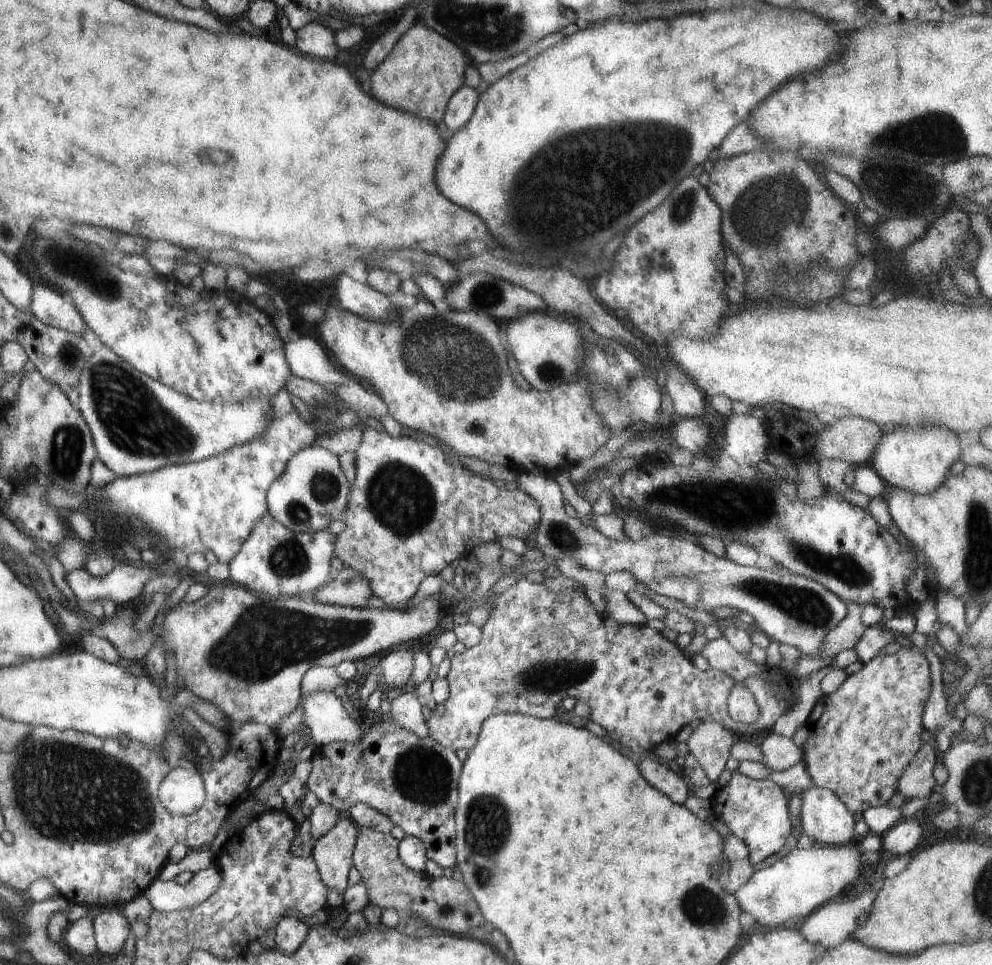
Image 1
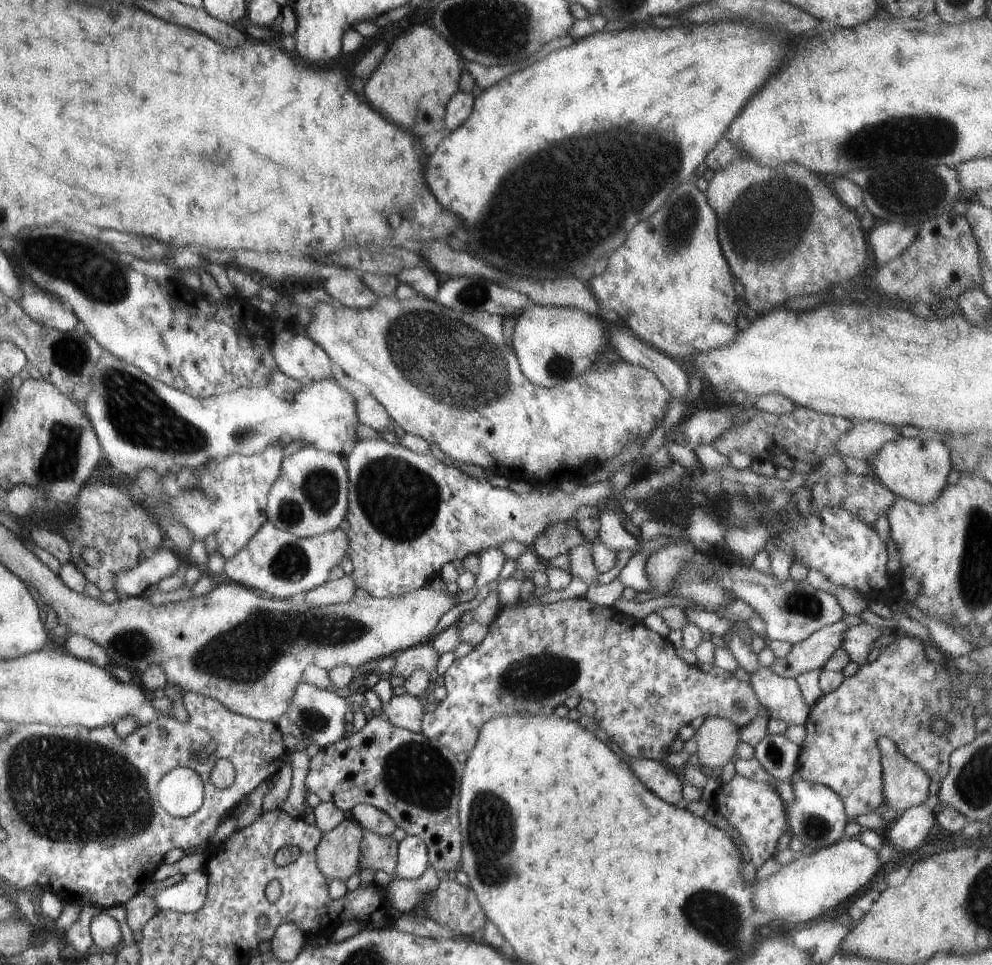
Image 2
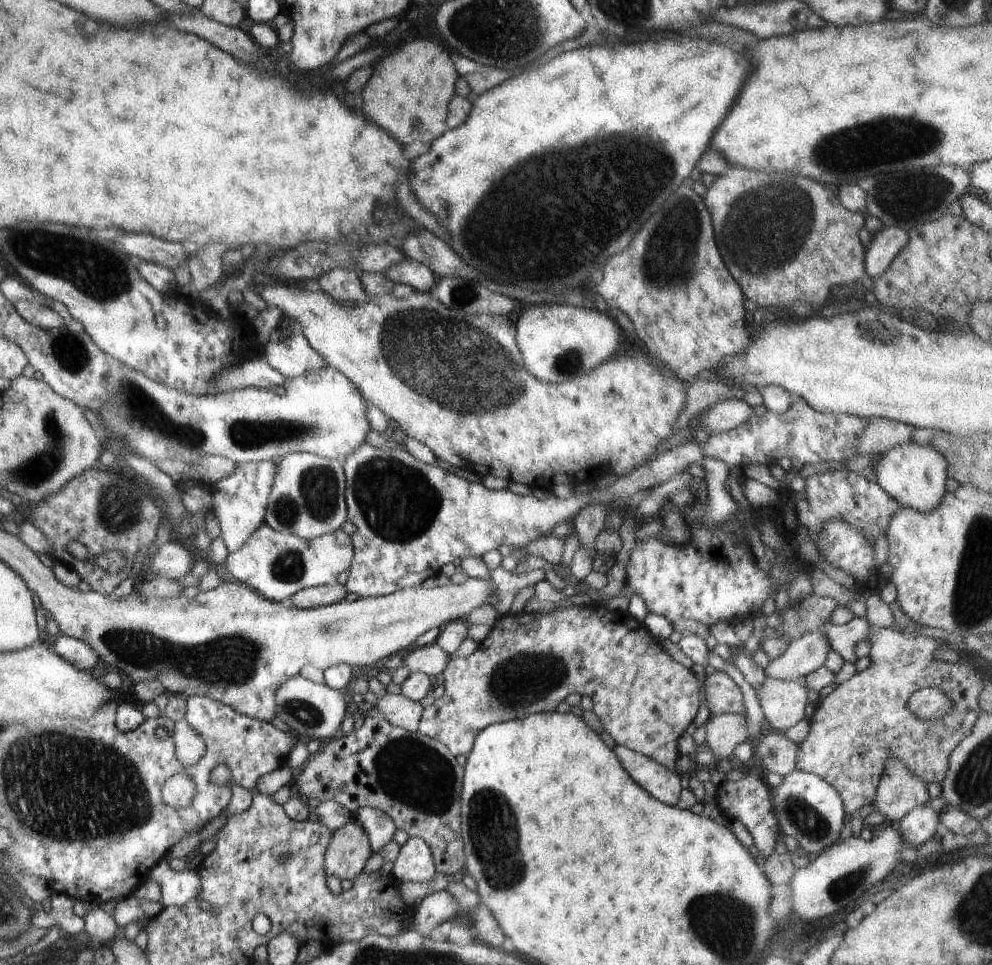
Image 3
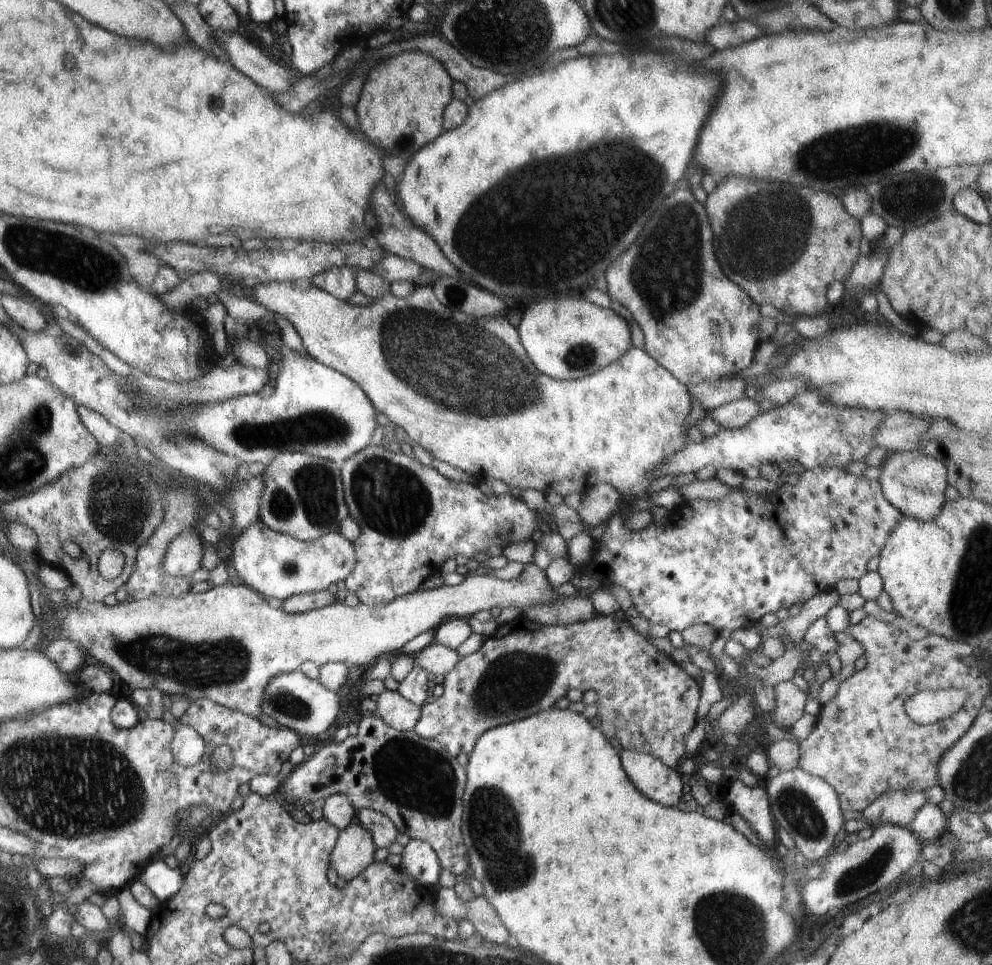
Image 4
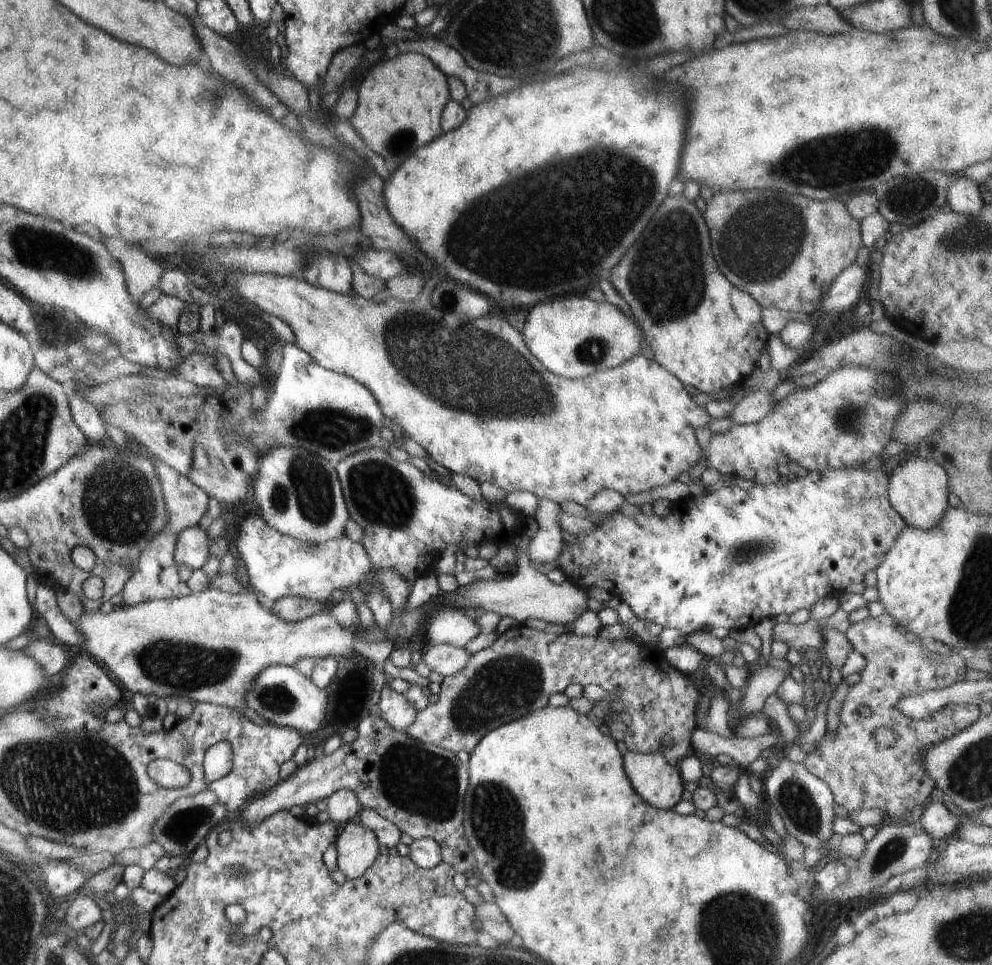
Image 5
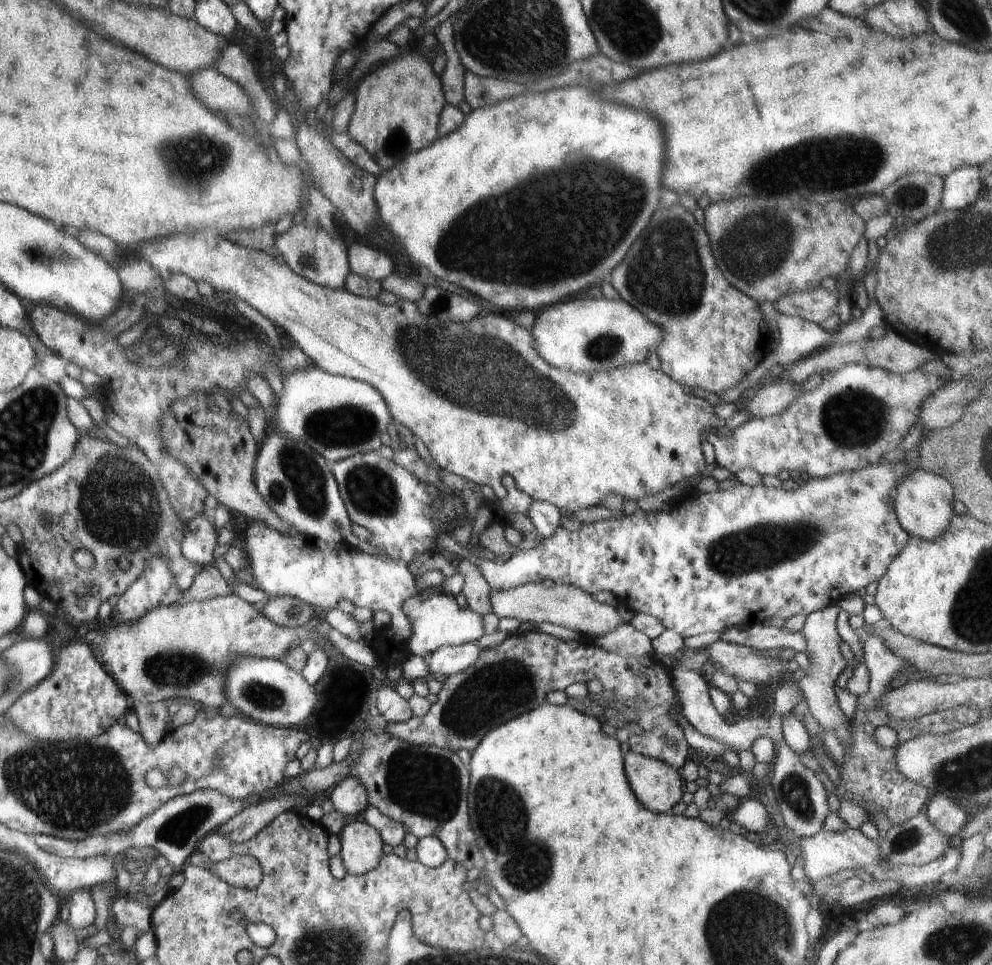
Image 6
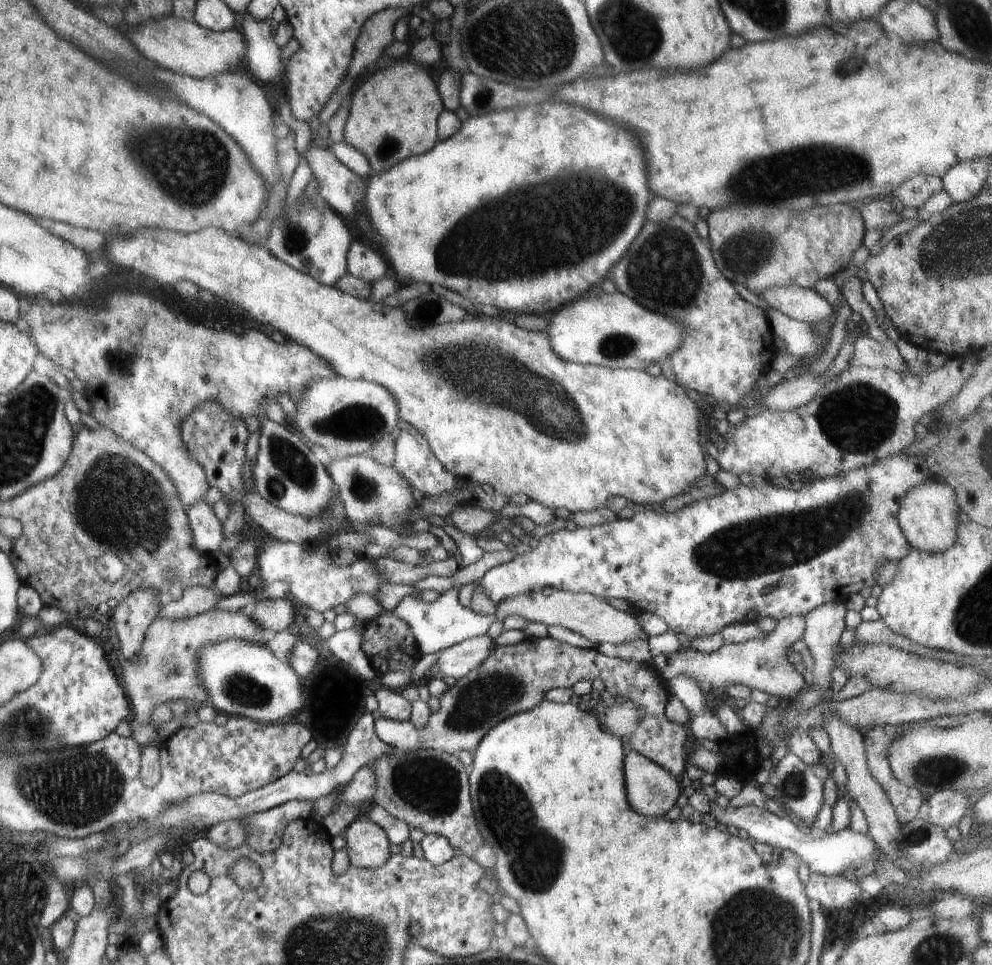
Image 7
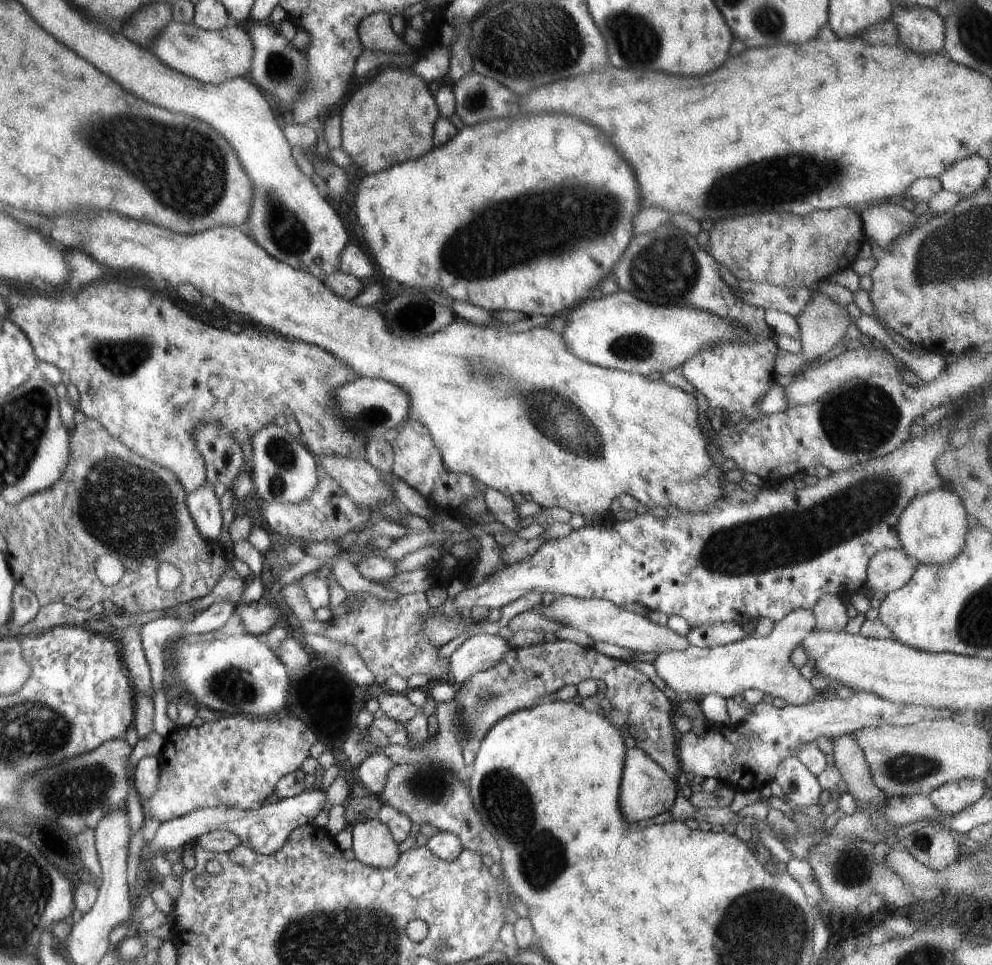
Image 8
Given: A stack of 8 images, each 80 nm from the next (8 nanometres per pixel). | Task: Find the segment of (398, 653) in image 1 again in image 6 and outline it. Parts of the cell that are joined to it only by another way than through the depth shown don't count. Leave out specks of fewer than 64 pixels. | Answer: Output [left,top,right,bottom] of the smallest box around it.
[425,642,480,677]

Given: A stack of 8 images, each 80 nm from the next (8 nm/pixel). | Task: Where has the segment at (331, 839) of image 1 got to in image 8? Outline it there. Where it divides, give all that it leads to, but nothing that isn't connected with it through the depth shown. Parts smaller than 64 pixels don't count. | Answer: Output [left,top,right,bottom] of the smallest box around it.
[349,819,400,869]

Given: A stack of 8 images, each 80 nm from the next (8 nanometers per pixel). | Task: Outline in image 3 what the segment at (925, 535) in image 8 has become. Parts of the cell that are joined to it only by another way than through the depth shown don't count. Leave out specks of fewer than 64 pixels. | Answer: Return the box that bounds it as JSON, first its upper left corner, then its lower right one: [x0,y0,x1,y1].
[874,443,948,512]

